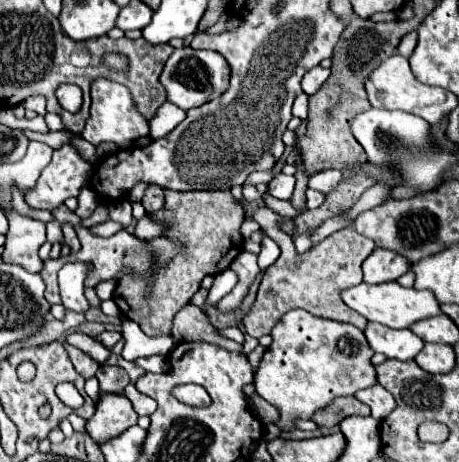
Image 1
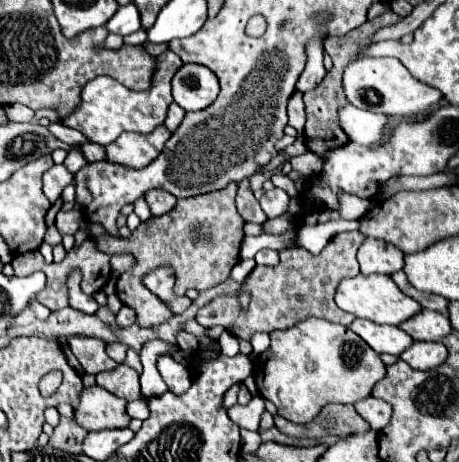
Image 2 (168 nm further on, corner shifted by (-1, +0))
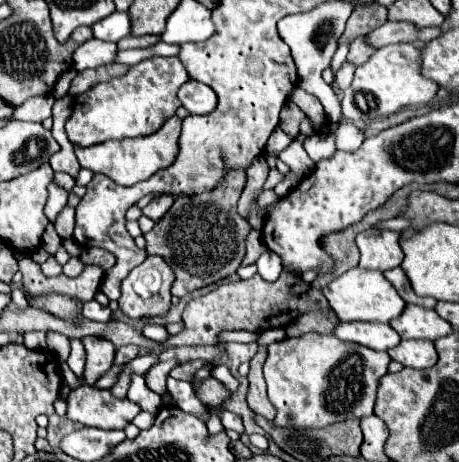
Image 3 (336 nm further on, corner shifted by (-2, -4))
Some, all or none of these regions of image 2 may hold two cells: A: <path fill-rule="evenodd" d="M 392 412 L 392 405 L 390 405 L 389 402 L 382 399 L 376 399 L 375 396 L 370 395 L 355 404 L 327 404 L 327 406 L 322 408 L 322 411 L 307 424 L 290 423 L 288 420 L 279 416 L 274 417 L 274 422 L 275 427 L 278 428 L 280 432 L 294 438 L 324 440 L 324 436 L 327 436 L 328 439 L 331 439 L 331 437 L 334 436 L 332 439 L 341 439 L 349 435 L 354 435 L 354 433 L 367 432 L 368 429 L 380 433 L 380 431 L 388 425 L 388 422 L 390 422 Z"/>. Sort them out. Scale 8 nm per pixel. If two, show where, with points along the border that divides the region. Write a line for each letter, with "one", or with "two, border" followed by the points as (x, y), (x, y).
A: two, border (353, 404), (355, 410), (366, 420), (370, 428)

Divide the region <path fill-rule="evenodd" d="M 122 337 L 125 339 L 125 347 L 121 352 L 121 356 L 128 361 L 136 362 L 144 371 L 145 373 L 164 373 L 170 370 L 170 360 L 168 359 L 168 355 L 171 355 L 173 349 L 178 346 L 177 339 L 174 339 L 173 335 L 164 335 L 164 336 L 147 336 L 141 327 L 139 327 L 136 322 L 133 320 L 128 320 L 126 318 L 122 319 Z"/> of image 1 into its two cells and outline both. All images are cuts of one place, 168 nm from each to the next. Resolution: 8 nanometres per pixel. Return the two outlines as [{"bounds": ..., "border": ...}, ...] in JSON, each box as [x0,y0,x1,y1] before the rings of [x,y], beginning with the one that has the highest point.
[{"bounds":[121,319,178,362],"border":[[[122,319],[122,337],[125,339],[125,347],[121,356],[134,362],[141,357],[171,355],[173,349],[178,346],[177,339],[173,335],[147,336],[141,327],[133,320]]]},{"bounds":[134,355,170,373],"border":[[[156,355],[134,360],[145,373],[164,373],[170,370],[170,360],[166,356]]]}]

